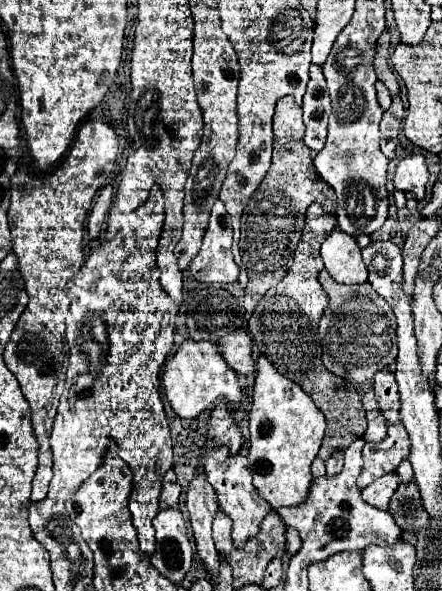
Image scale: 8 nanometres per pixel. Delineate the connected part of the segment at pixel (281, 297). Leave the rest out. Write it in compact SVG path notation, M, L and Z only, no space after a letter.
M313 202L307 210L303 236L293 254L293 264L289 272L277 286L269 288L269 292L259 300L249 320L249 332L255 344L259 346L261 354L265 354L283 376L297 382L313 398L315 406L325 414L327 434L319 450L321 460L327 460L337 448L347 448L367 430L367 418L365 418L365 408L361 404L361 396L343 378L337 378L325 370L321 362L321 344L317 342L319 340L317 326L329 302L327 292L321 288L317 280L319 272L323 270L319 248L329 236L329 232L333 232L335 228L337 228L335 214L325 212L321 204Z

